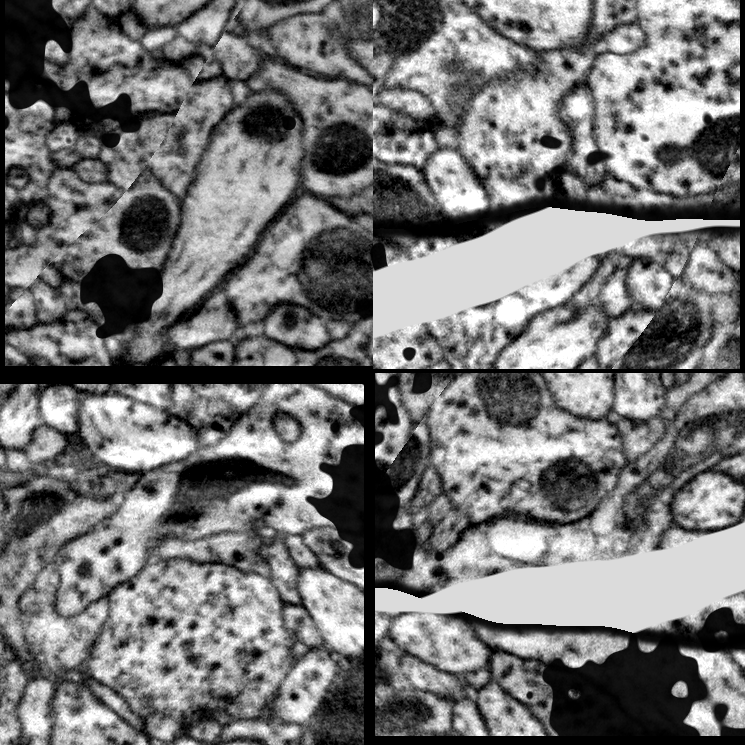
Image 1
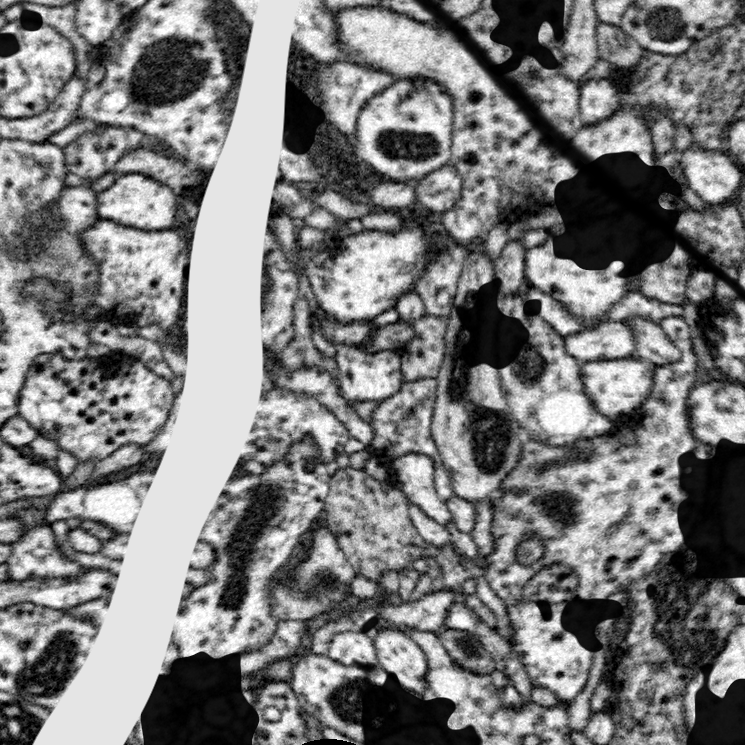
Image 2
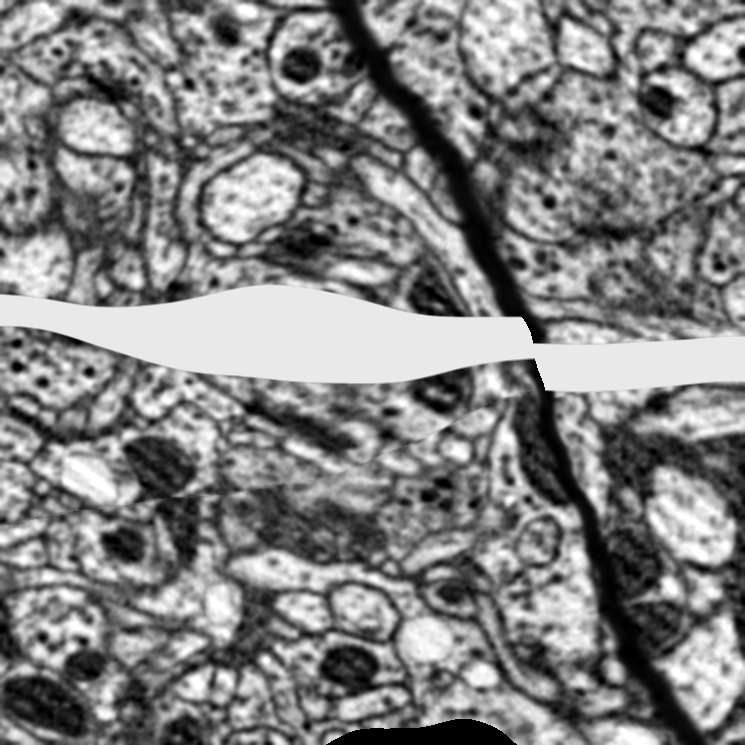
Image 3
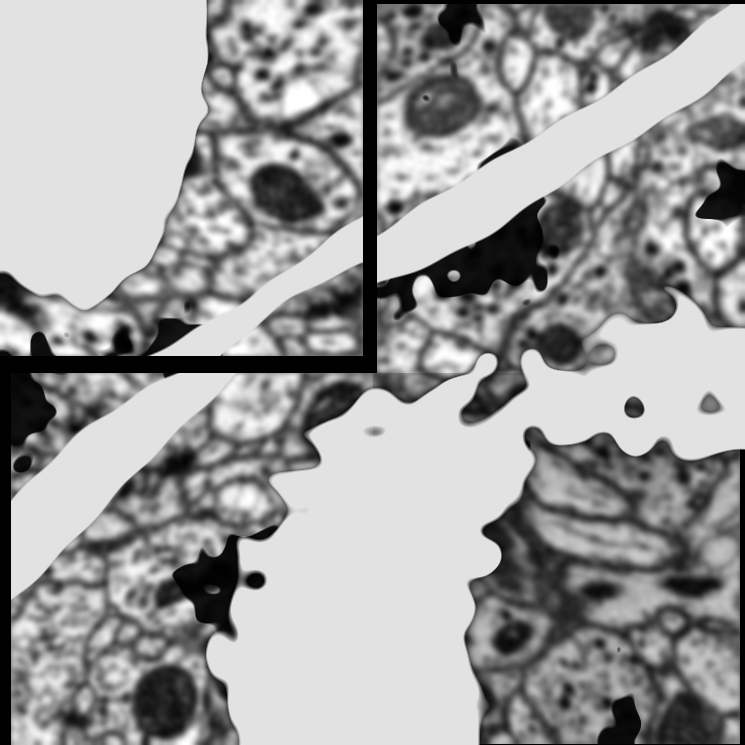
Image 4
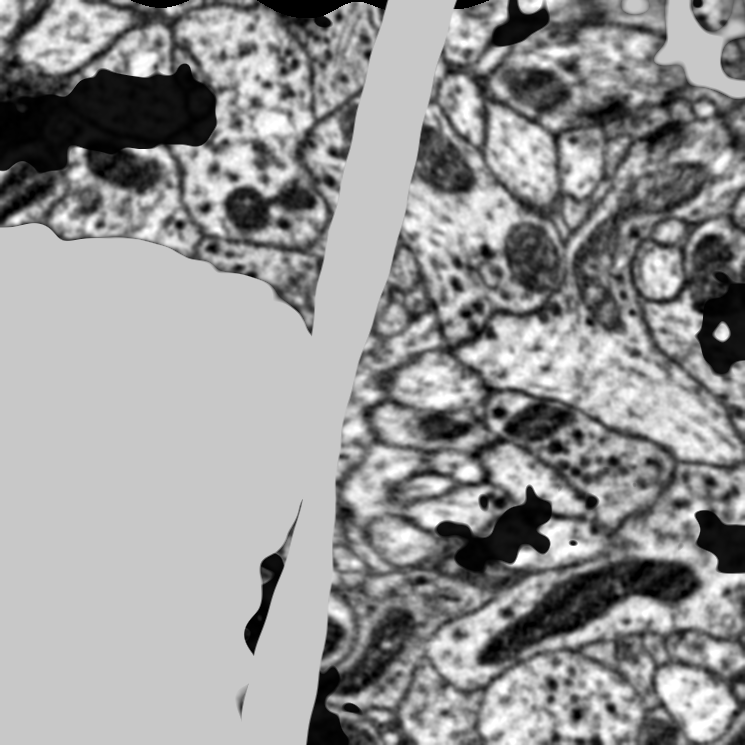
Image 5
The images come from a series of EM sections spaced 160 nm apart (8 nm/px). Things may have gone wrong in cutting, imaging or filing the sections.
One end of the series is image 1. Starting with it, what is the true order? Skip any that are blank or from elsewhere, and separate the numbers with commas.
1, 5, 4, 3, 2

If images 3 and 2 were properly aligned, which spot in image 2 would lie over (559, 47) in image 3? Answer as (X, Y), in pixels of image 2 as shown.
(666, 155)

